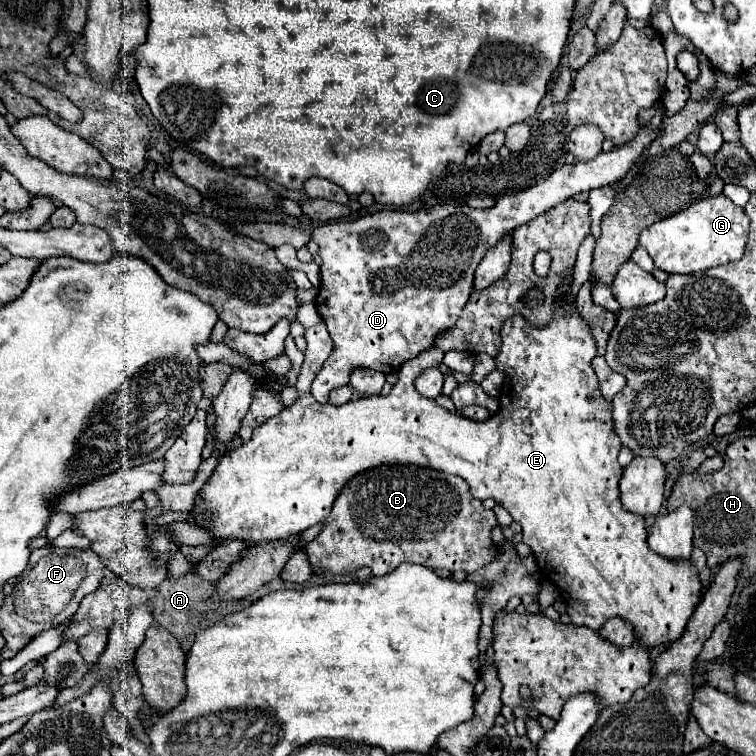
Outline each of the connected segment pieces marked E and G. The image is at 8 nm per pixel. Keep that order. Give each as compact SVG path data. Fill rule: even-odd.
M566 278L560 286L558 286L558 292L556 292L556 300L554 300L554 314L552 314L552 320L544 326L534 326L530 322L524 320L524 316L516 314L516 316L510 316L502 330L500 330L500 336L502 336L502 348L498 352L498 356L494 358L496 362L496 370L504 372L504 384L502 384L502 390L500 390L500 408L498 412L490 418L490 420L484 420L484 422L476 422L476 420L466 420L464 416L460 416L458 412L450 412L442 406L438 406L434 400L430 398L422 398L416 388L414 388L414 378L428 368L437 368L443 360L444 352L435 347L430 350L426 350L412 358L406 360L400 370L398 370L398 382L392 386L390 394L388 396L366 396L366 398L358 398L358 400L350 400L348 404L344 406L330 406L330 404L318 404L314 402L312 394L310 394L310 384L312 384L314 378L322 368L324 360L330 356L332 352L332 342L330 342L330 334L326 330L326 324L324 322L318 322L316 326L308 328L304 338L308 342L308 348L304 352L304 362L302 362L302 370L300 370L300 378L296 382L296 388L300 392L300 400L296 400L290 408L282 410L278 416L274 418L268 418L262 426L258 426L254 430L254 436L244 442L240 448L236 450L230 450L226 456L220 458L220 464L216 466L216 470L212 472L212 476L208 478L208 482L204 484L204 488L200 490L200 496L202 496L202 510L206 514L212 516L212 520L208 522L208 532L212 536L220 536L220 538L238 538L238 540L248 540L248 542L268 542L268 540L276 540L276 538L286 538L288 534L300 534L304 532L306 528L322 522L330 510L332 510L332 504L336 500L336 496L340 494L340 490L356 476L356 474L362 474L366 470L372 470L374 466L394 466L394 464L404 464L404 466L418 466L418 468L432 468L432 470L438 470L438 472L446 472L446 474L456 474L456 476L462 476L468 486L470 486L470 494L478 500L486 500L486 498L492 498L496 500L496 504L504 506L508 510L508 514L520 522L522 526L522 540L532 548L534 556L536 556L536 562L538 562L538 568L542 576L546 576L544 580L552 582L558 590L560 590L560 596L564 598L566 606L568 606L568 616L572 620L574 626L588 626L592 630L600 630L600 626L608 620L608 618L622 618L626 622L630 622L630 626L634 628L634 634L636 634L636 640L642 642L642 646L646 648L656 648L660 644L666 644L666 642L674 642L678 640L684 630L686 630L686 624L690 620L690 616L694 614L694 608L698 606L700 602L700 594L702 594L702 582L698 578L698 570L692 566L690 560L670 560L670 558L664 558L660 554L654 554L650 548L648 548L648 532L644 530L644 518L638 516L638 514L630 514L628 510L624 510L622 502L620 502L620 490L618 490L618 482L622 478L622 472L620 472L620 464L618 464L618 452L620 452L620 438L618 434L614 432L614 420L612 420L612 404L608 400L602 398L602 392L600 392L600 384L598 384L598 378L596 378L596 372L592 368L592 358L596 356L596 340L590 332L590 326L582 320L582 316L578 314L576 310L576 304L568 300L570 296L570 290L572 290L572 284L574 284L574 278Z
M724 194L702 198L690 204L686 210L652 224L640 232L640 246L648 250L654 266L668 274L692 274L698 270L714 268L740 260L748 240L750 218L744 208L732 204Z

